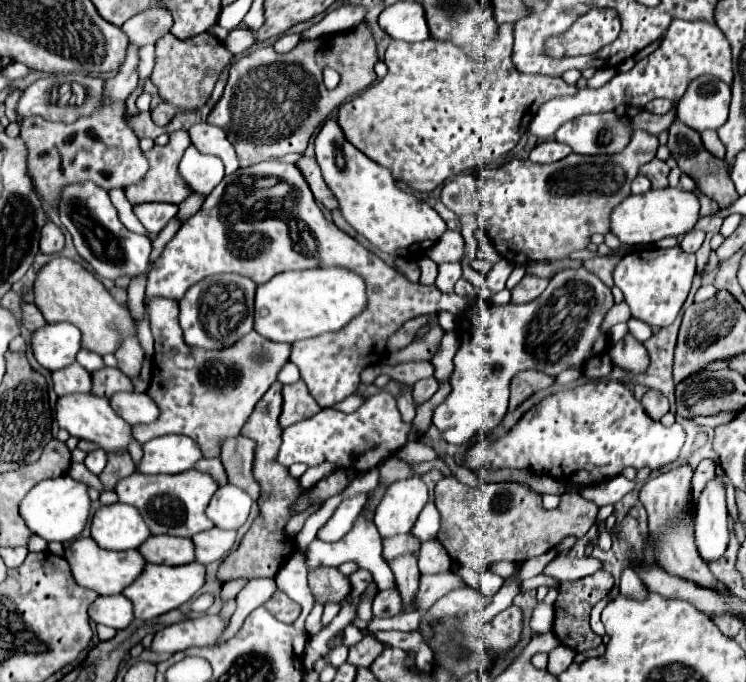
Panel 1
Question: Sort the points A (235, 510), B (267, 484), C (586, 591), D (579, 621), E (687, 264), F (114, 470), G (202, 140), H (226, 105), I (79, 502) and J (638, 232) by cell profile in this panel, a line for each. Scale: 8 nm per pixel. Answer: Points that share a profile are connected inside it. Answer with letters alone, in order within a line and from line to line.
A
B
C D
E
F
G
H
I
J

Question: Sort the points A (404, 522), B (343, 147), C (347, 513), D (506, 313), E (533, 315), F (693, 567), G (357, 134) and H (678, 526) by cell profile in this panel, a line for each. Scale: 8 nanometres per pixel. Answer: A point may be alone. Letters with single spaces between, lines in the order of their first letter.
A
B
C
D E
F H
G

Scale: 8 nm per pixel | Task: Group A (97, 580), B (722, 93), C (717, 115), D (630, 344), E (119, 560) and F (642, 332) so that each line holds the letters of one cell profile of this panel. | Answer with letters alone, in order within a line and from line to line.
A E
B C
D
F

